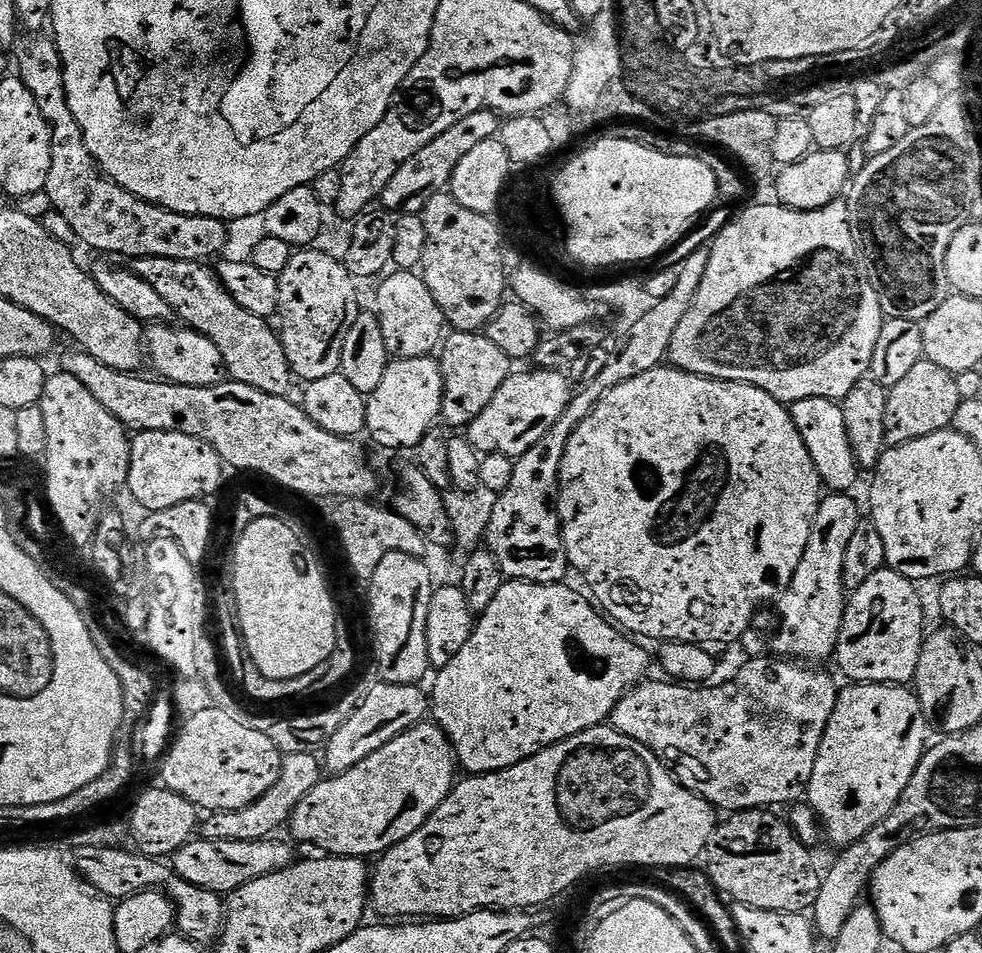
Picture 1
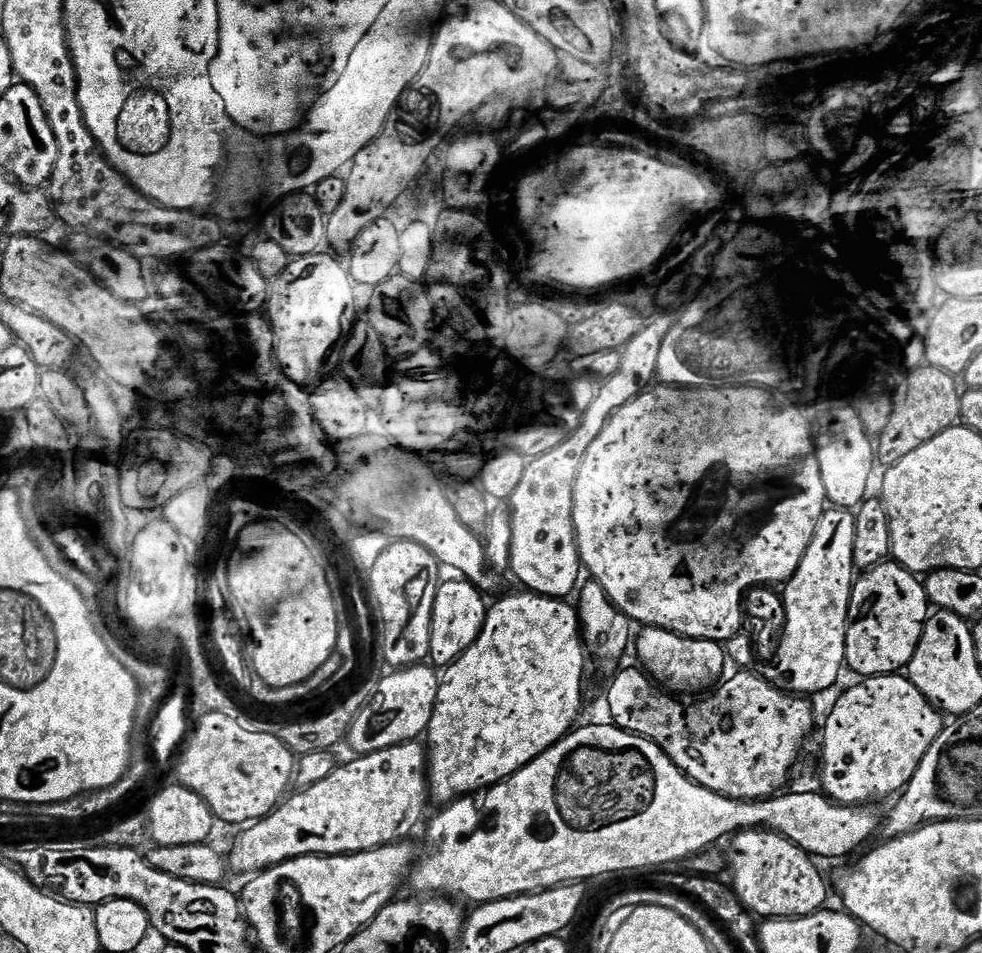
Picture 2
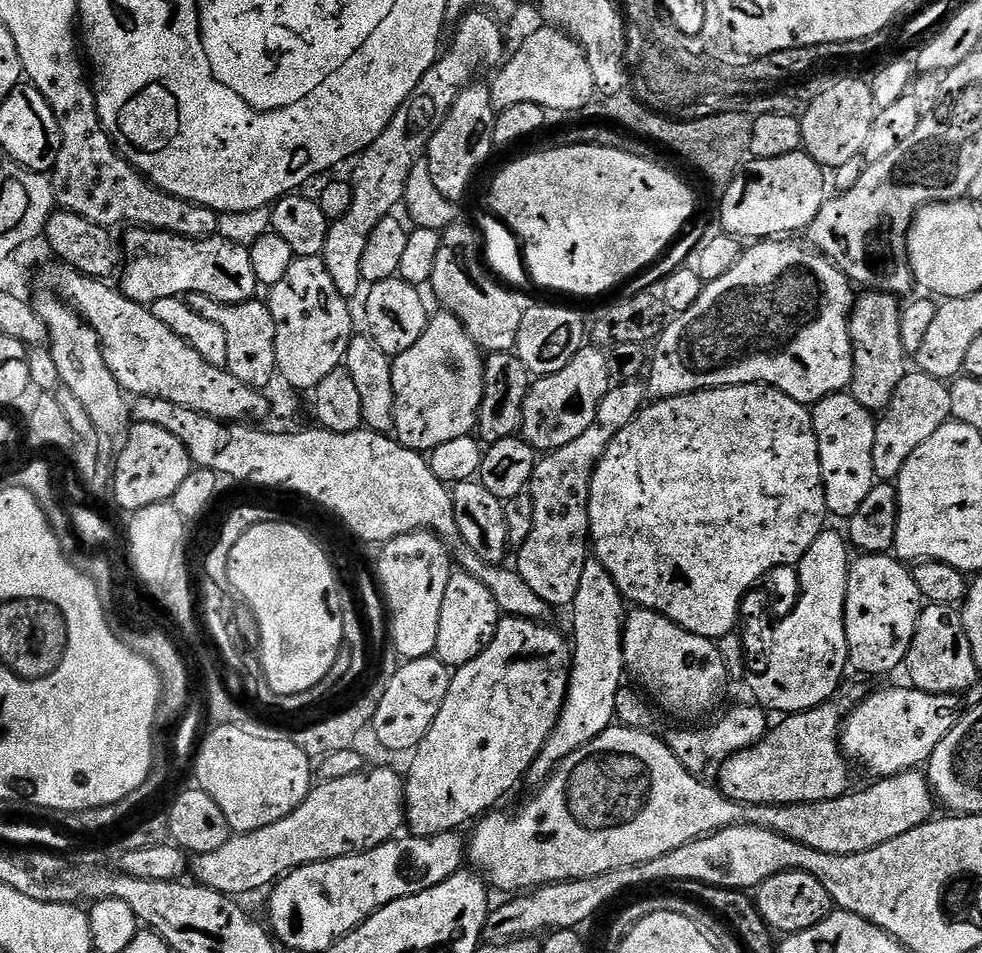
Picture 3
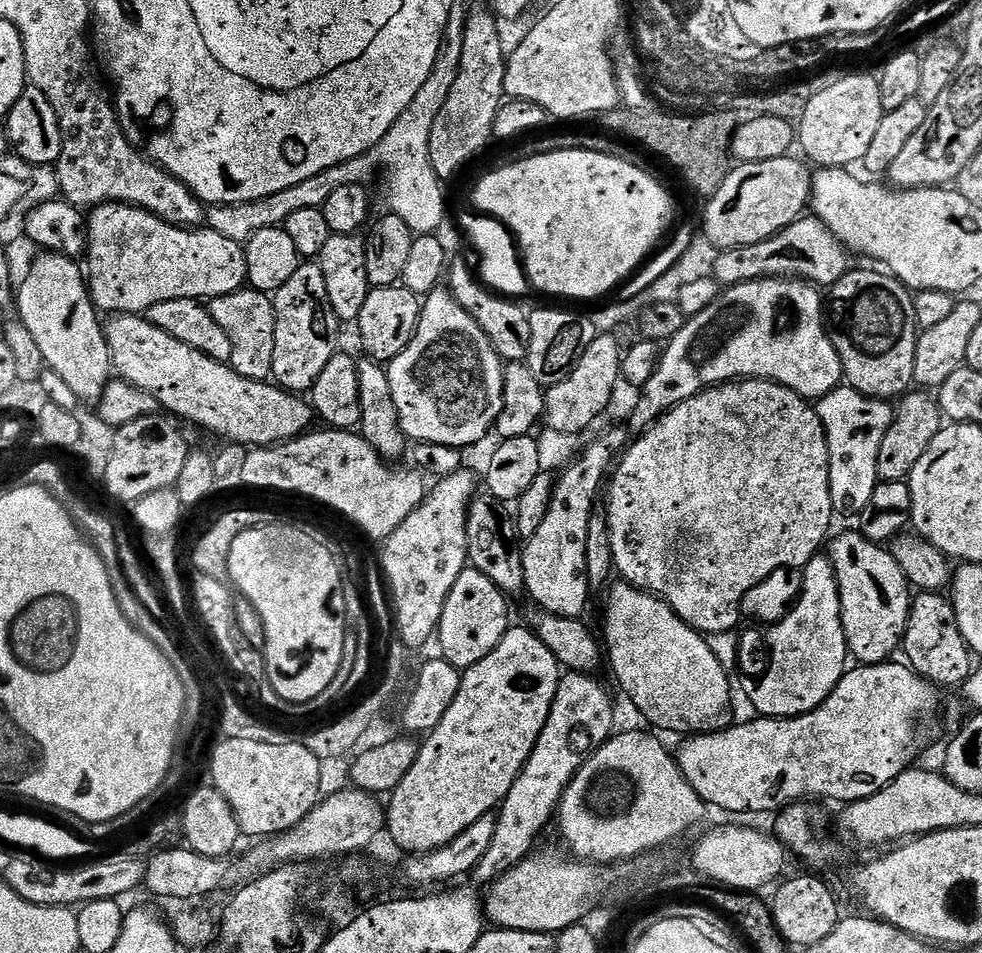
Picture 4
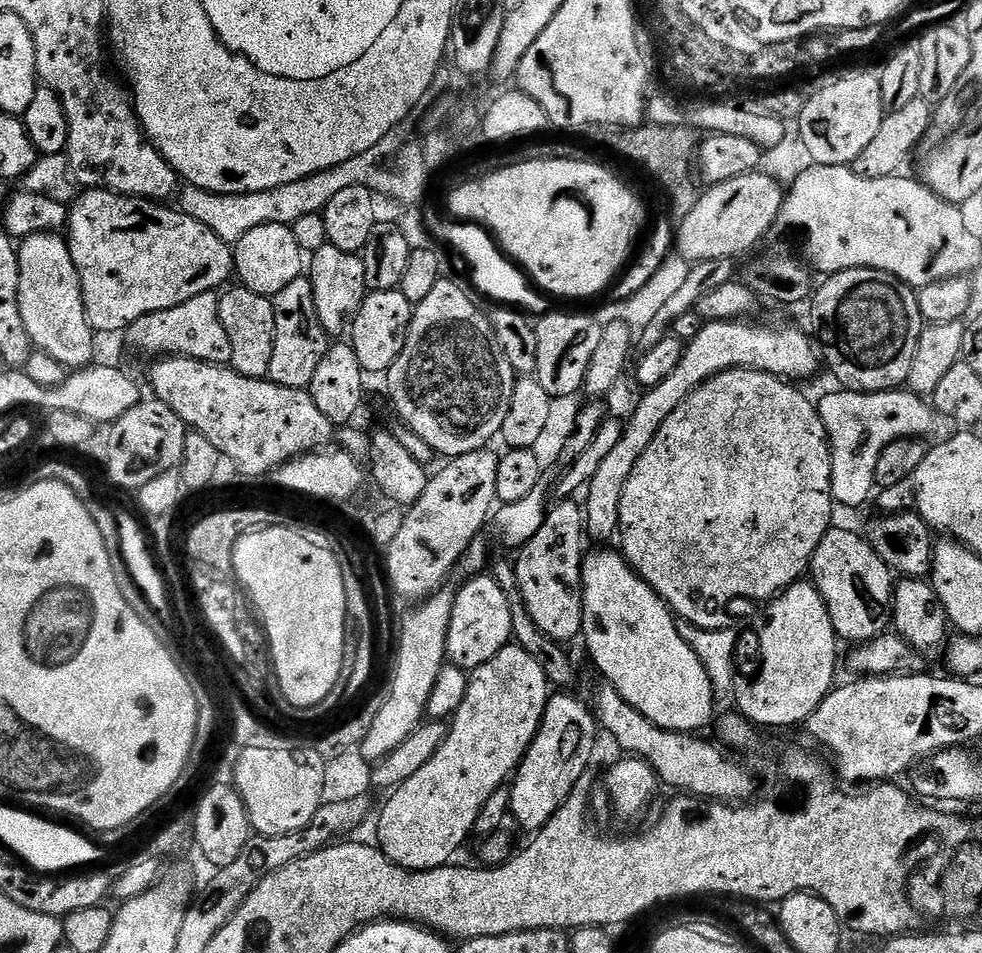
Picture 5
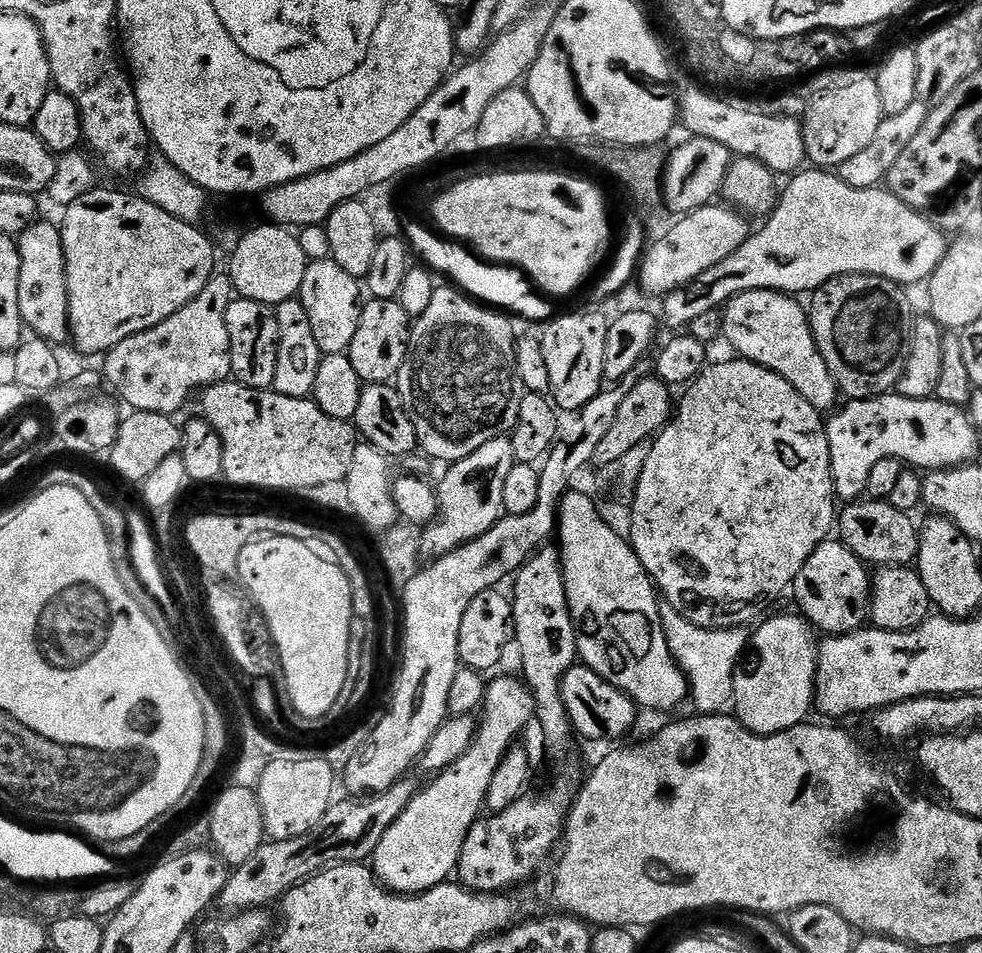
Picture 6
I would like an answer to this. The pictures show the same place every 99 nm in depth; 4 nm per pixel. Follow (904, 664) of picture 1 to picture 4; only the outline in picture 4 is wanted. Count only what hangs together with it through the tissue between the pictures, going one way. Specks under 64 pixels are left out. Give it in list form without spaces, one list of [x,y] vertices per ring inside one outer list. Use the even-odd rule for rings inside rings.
[[[858,530],[833,535],[826,548],[838,582],[842,630],[846,634],[848,651],[860,664],[882,664],[897,655],[908,625],[910,585],[902,574],[902,566],[894,562],[887,547],[868,540]]]

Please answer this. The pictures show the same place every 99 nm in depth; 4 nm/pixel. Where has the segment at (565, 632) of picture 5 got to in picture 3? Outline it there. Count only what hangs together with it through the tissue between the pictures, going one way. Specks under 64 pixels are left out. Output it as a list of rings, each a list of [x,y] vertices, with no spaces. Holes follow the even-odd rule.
[[[617,383],[609,387],[598,406],[598,414],[583,434],[574,442],[553,452],[541,455],[536,462],[532,482],[527,495],[532,497],[532,529],[519,545],[514,561],[517,572],[522,574],[526,586],[538,594],[553,609],[567,609],[578,594],[578,582],[582,579],[582,566],[590,558],[590,537],[588,534],[588,495],[590,482],[609,442],[640,413],[646,404],[646,388],[643,383]]]

